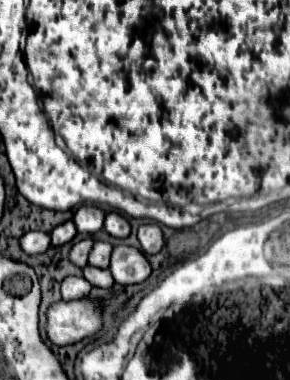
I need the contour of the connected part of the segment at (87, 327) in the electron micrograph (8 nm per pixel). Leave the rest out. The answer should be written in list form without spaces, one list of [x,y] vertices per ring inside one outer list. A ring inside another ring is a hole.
[[[72,300],[50,304],[46,322],[46,336],[54,346],[66,346],[92,336],[102,326],[102,316],[96,302]]]

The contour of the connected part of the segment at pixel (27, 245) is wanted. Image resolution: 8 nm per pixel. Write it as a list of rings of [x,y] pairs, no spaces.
[[[26,232],[20,238],[20,248],[28,254],[28,256],[36,256],[36,254],[44,254],[50,248],[50,234],[46,232]]]

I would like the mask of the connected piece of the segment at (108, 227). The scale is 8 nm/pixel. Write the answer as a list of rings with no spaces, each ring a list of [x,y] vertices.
[[[108,212],[106,214],[106,220],[104,220],[104,230],[110,234],[110,236],[116,236],[116,238],[128,238],[130,234],[130,224],[128,220],[118,214],[118,212]]]

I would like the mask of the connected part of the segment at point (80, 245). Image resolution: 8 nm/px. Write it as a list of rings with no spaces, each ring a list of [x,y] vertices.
[[[80,240],[80,242],[76,242],[72,246],[72,250],[70,250],[70,262],[76,264],[76,266],[80,266],[80,268],[84,268],[88,264],[88,254],[92,250],[92,244],[94,244],[92,240]]]

